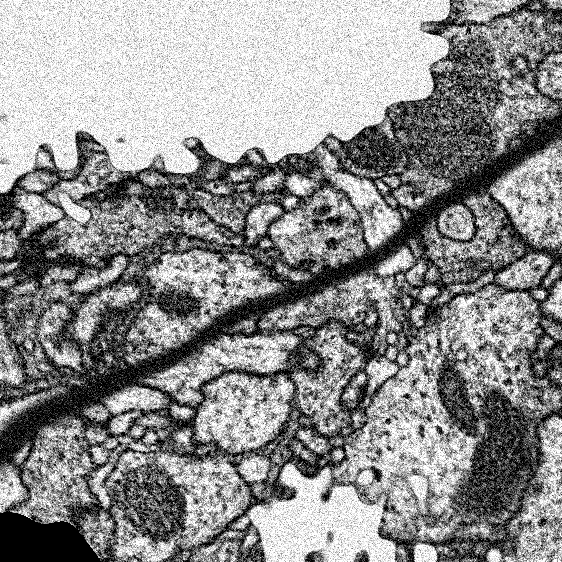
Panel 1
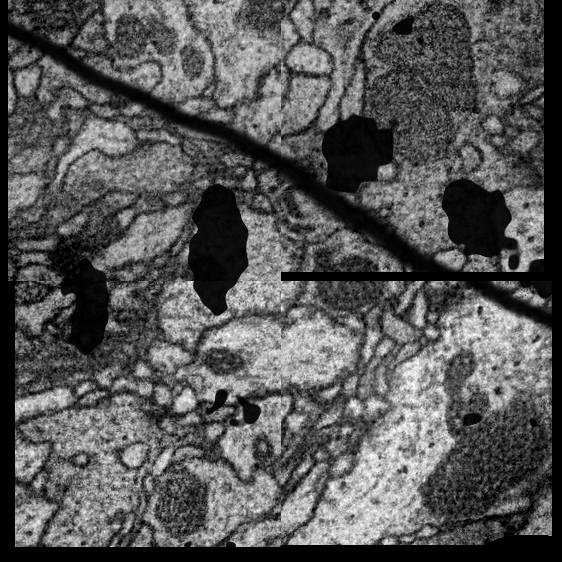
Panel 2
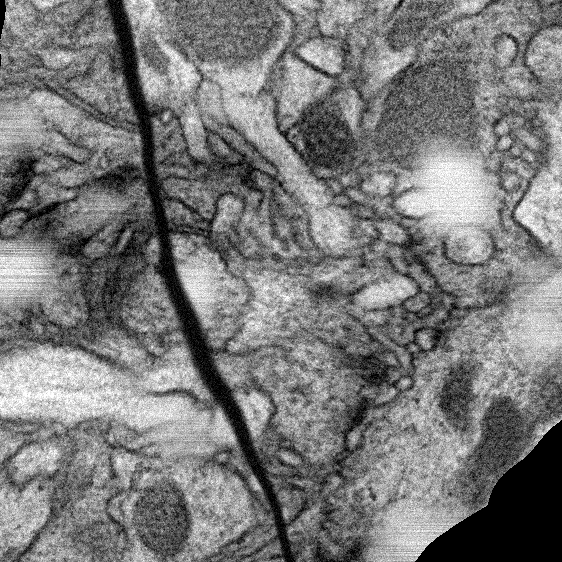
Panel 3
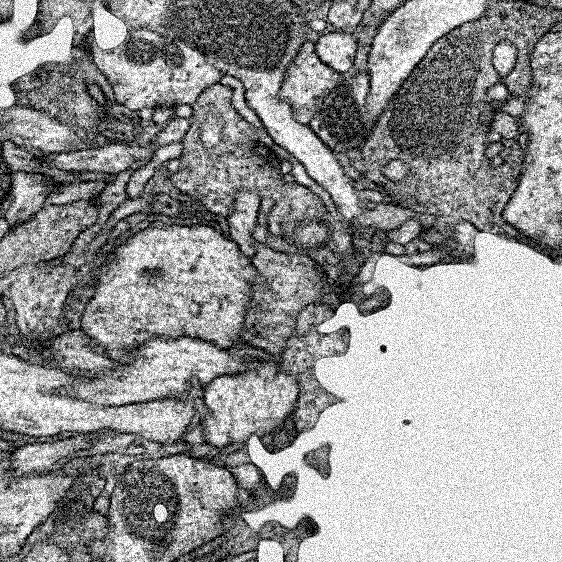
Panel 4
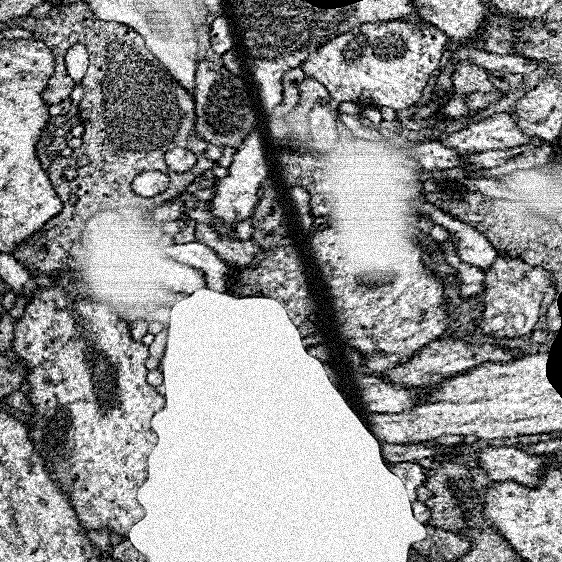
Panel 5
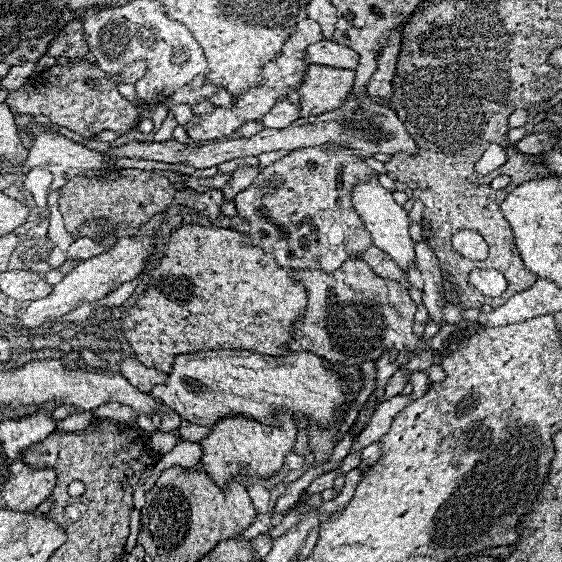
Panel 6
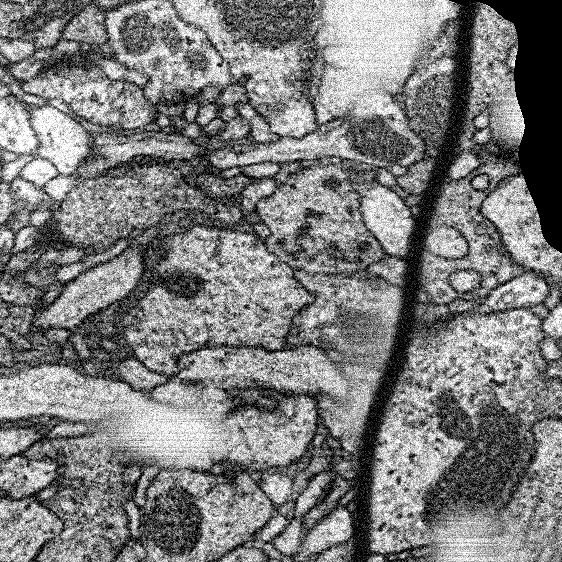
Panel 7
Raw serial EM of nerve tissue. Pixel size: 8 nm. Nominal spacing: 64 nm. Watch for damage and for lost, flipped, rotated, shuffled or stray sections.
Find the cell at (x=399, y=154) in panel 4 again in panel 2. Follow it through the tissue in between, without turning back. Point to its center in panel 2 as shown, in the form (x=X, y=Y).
(x=430, y=59)

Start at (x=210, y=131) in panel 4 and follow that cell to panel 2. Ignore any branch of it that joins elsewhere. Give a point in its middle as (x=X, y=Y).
(x=139, y=29)

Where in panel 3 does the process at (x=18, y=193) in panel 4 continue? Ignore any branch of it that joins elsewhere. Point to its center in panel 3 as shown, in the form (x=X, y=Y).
(x=110, y=148)

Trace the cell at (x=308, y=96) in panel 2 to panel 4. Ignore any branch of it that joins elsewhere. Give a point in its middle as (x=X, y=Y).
(x=307, y=78)

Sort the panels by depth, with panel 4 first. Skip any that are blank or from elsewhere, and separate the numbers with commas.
4, 5, 3, 1, 7, 6, 2

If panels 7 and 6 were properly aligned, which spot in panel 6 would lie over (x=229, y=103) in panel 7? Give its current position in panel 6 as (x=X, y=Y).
(x=211, y=100)

